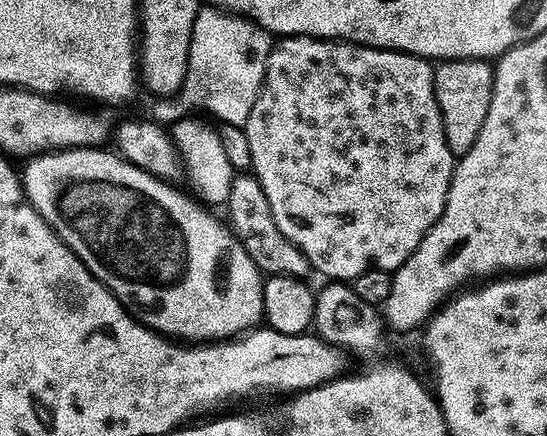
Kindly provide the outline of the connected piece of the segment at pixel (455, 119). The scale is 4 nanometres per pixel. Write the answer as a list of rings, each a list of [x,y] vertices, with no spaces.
[[[445,60],[435,65],[434,94],[442,114],[442,126],[446,134],[446,146],[453,157],[459,158],[474,146],[482,122],[486,122],[486,110],[492,97],[493,65],[487,60]]]

